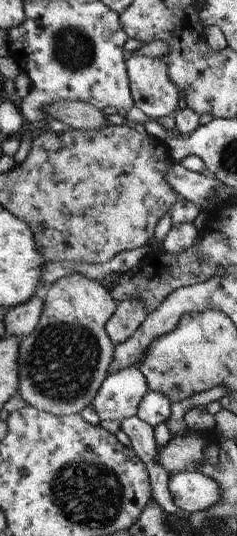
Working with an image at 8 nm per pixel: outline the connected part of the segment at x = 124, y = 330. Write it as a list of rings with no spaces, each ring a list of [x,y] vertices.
[[[124,300],[107,323],[107,335],[116,344],[123,343],[136,332],[147,316],[148,312],[140,301]]]

